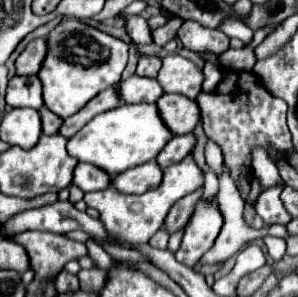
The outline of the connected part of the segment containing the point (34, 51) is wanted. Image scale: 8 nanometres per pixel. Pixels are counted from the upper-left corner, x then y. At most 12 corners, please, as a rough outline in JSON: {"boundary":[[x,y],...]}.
{"boundary":[[34,39],[16,59],[16,75],[36,75],[46,39]]}

